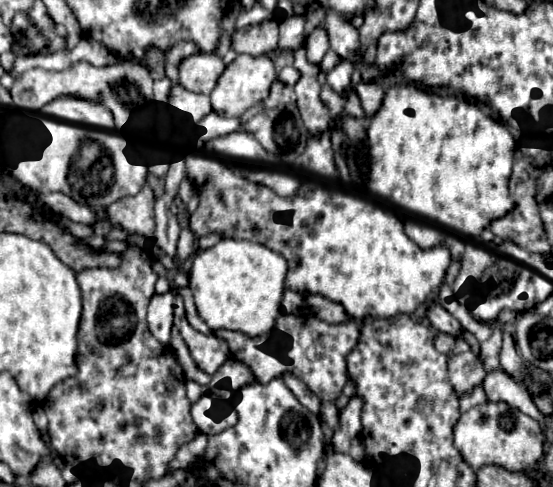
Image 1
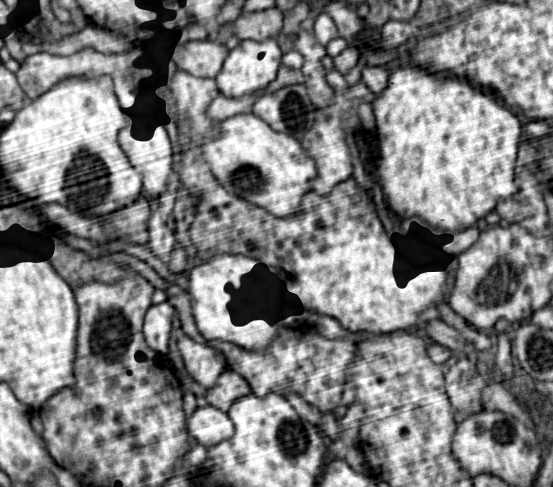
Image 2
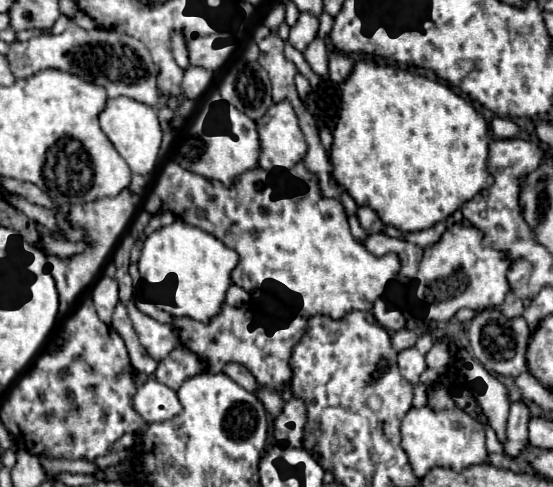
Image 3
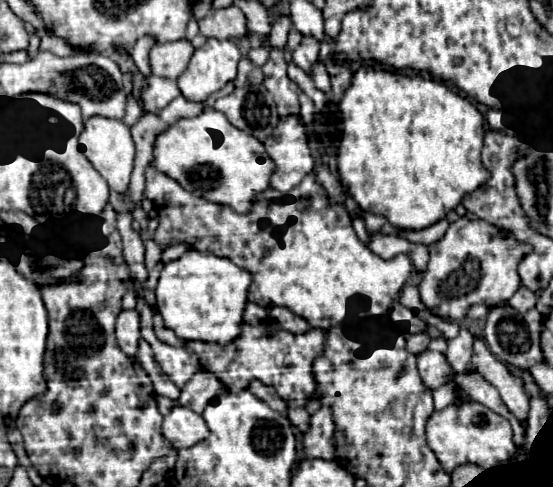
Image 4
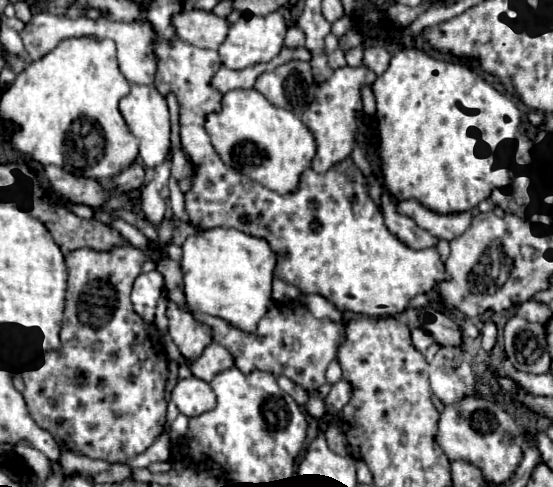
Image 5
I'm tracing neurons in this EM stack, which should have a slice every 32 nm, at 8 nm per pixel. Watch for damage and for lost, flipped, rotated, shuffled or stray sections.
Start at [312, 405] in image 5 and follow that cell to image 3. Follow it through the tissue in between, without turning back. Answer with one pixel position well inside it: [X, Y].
[273, 404]

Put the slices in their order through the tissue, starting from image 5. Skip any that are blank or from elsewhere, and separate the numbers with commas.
5, 2, 1, 4, 3

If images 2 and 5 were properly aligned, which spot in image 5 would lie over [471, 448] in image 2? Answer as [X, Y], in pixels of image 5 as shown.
[451, 435]

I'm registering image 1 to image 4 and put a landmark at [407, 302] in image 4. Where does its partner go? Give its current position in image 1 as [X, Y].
[439, 299]

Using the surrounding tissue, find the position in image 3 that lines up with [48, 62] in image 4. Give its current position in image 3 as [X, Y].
[78, 38]

